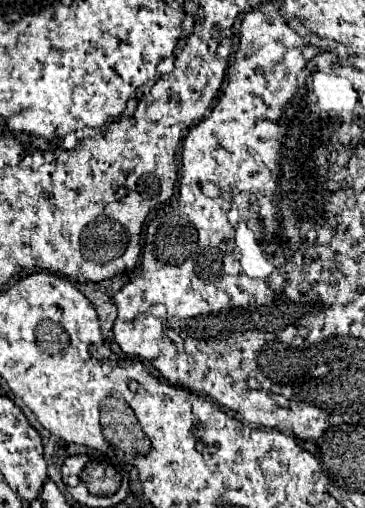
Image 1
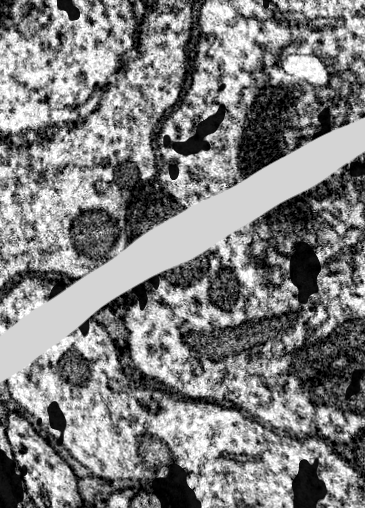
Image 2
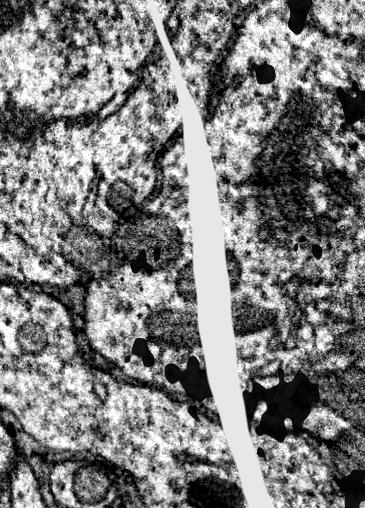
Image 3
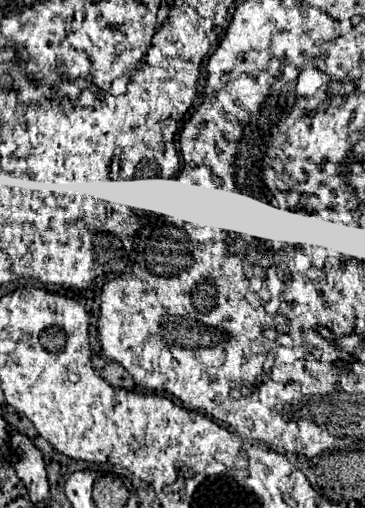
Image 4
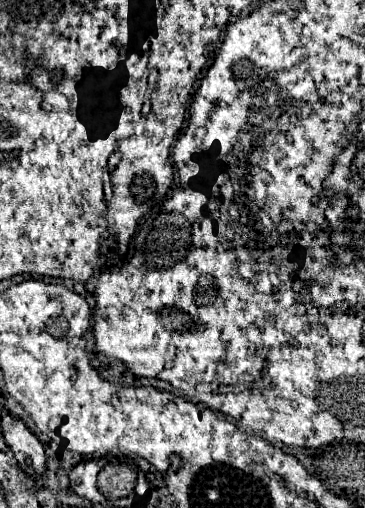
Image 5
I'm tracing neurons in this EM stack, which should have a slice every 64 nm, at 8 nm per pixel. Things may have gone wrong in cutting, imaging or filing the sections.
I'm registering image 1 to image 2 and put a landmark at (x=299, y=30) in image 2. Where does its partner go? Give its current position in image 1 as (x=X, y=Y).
(x=329, y=50)

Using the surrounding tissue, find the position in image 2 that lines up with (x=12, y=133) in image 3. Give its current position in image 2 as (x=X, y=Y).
(x=6, y=137)

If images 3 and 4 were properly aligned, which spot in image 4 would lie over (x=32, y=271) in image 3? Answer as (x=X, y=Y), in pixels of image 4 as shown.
(x=55, y=270)

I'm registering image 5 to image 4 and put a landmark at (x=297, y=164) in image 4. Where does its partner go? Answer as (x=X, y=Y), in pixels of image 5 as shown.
(x=295, y=173)

